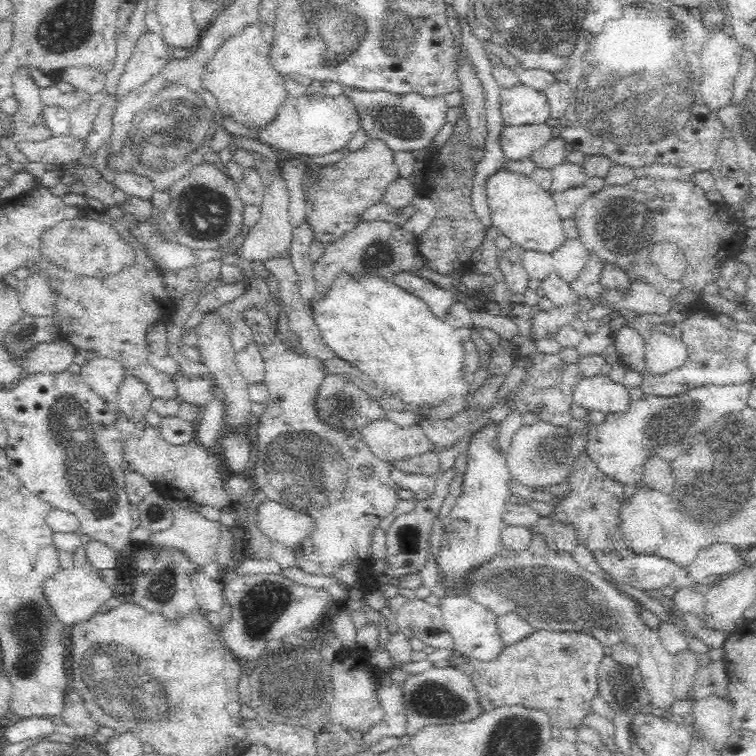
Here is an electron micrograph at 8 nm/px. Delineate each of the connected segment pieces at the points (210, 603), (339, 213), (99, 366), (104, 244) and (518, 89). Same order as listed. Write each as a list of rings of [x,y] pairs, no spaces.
[[[202,570],[192,576],[192,587],[196,592],[196,609],[202,612],[204,618],[206,613],[218,613],[227,605],[226,598],[223,597],[223,584],[219,579],[209,578]]]
[[[369,139],[364,148],[350,152],[340,162],[330,165],[330,172],[325,174],[319,186],[321,189],[307,195],[307,220],[313,226],[315,238],[326,244],[336,240],[356,226],[366,208],[382,202],[387,186],[402,178],[394,163],[394,154],[384,140]]]
[[[100,357],[82,365],[80,375],[98,396],[111,404],[115,403],[120,385],[127,377],[120,361]]]
[[[89,217],[64,219],[43,230],[38,238],[38,251],[43,259],[46,258],[46,261],[60,269],[98,278],[119,272],[120,268],[124,268],[133,259],[132,247],[118,237],[113,227]]]
[[[519,83],[502,89],[502,116],[509,126],[545,124],[551,118],[551,106],[545,91]]]

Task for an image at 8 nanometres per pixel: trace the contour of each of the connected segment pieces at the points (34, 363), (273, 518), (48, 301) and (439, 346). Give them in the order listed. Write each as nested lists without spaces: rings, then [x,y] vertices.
[[[61,338],[56,342],[50,344],[39,344],[29,356],[27,361],[24,361],[21,366],[25,373],[32,372],[46,372],[46,373],[59,373],[62,371],[68,371],[68,367],[74,362],[74,356],[76,356],[76,347],[68,342],[66,339]]]
[[[264,502],[257,509],[260,531],[270,541],[295,547],[318,530],[318,521],[308,512],[292,510],[285,502]]]
[[[29,276],[20,281],[15,290],[26,315],[36,318],[53,316],[54,297],[46,278]]]
[[[342,270],[330,285],[320,288],[317,296],[309,301],[312,318],[326,346],[338,358],[350,362],[358,368],[366,381],[371,381],[384,394],[380,405],[390,410],[391,398],[400,402],[400,411],[404,407],[419,407],[432,404],[431,420],[454,420],[453,416],[465,410],[469,401],[469,386],[472,383],[462,371],[464,366],[463,342],[458,331],[448,326],[442,319],[430,316],[426,303],[394,285],[385,277],[368,273],[352,274]]]

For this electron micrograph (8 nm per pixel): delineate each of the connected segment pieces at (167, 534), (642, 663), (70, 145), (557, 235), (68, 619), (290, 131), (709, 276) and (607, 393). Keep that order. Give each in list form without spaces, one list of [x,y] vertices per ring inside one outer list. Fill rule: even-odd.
[[[165,496],[166,503],[173,510],[173,524],[165,530],[152,532],[147,543],[156,549],[179,548],[191,558],[192,562],[202,564],[202,566],[214,560],[215,551],[220,541],[221,525],[219,522],[207,520],[199,512],[191,511],[188,503],[184,500],[177,500],[169,496]]]
[[[534,533],[532,544],[528,550],[514,551],[509,559],[502,560],[502,553],[498,553],[492,562],[484,565],[473,574],[470,598],[486,606],[498,616],[506,614],[518,614],[527,620],[537,630],[552,632],[577,632],[592,636],[602,645],[602,648],[614,648],[618,644],[624,644],[634,648],[639,654],[637,668],[644,687],[650,695],[649,704],[661,709],[670,708],[670,702],[674,702],[670,695],[670,684],[676,674],[676,657],[668,654],[658,631],[644,624],[641,614],[643,607],[638,601],[628,596],[622,590],[617,589],[614,584],[602,576],[580,570],[571,553],[556,553],[546,550],[543,540]]]
[[[67,134],[54,136],[52,139],[37,143],[14,141],[13,148],[16,148],[20,154],[24,154],[29,162],[43,162],[52,167],[54,162],[62,162],[62,160],[63,162],[77,161],[82,156],[82,152],[87,149],[87,139],[74,139],[71,135]]]
[[[498,171],[488,179],[487,193],[492,228],[510,238],[512,244],[522,247],[524,251],[551,255],[567,241],[563,218],[556,210],[553,195],[530,177]]]
[[[84,568],[60,569],[51,574],[44,585],[48,603],[56,610],[58,618],[66,625],[86,622],[106,609],[106,602],[114,598],[114,588],[104,581],[100,571],[88,572]]]
[[[322,94],[288,95],[280,107],[278,120],[266,132],[262,132],[261,138],[264,143],[282,151],[304,156],[324,156],[342,148],[346,149],[346,145],[360,128],[362,117],[349,96],[330,98]]]
[[[652,176],[634,177],[625,185],[606,185],[602,190],[595,192],[576,211],[575,221],[579,230],[579,239],[590,252],[601,256],[606,263],[613,264],[638,284],[652,287],[666,298],[676,298],[682,292],[696,294],[701,298],[706,286],[715,285],[726,287],[720,272],[728,258],[736,258],[744,248],[744,239],[747,228],[737,221],[722,205],[713,203],[706,197],[706,192],[698,185],[683,178],[654,178]],[[668,241],[680,247],[687,256],[687,268],[684,274],[678,277],[657,269],[650,260],[652,245],[656,242]]]
[[[601,374],[592,379],[580,379],[573,394],[575,404],[592,411],[602,411],[606,415],[627,413],[631,401],[628,389],[622,383]]]

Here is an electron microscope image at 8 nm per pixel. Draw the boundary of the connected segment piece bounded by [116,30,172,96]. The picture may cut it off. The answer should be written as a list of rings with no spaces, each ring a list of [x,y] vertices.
[[[146,30],[139,38],[119,78],[116,94],[124,93],[125,96],[128,91],[144,84],[150,76],[158,74],[172,60],[161,34]]]

